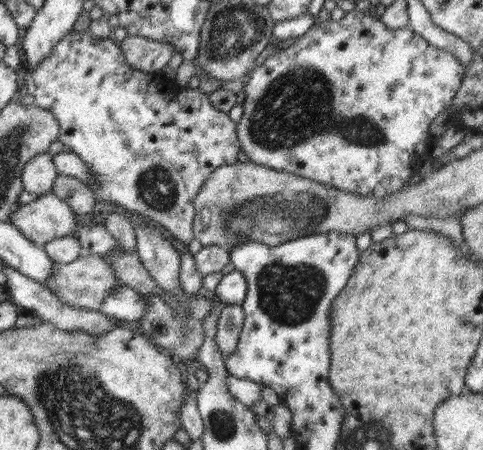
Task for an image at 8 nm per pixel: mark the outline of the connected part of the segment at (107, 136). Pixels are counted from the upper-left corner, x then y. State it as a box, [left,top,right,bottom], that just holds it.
[23,31,241,245]

